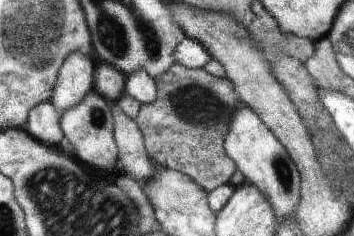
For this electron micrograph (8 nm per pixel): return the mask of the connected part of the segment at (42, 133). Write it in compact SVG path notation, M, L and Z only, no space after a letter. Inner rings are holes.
M46 101L32 108L31 114L28 115L28 124L24 128L44 144L68 148L68 152L74 155L74 145L66 140L66 136L60 130L60 119L60 111L50 101Z

